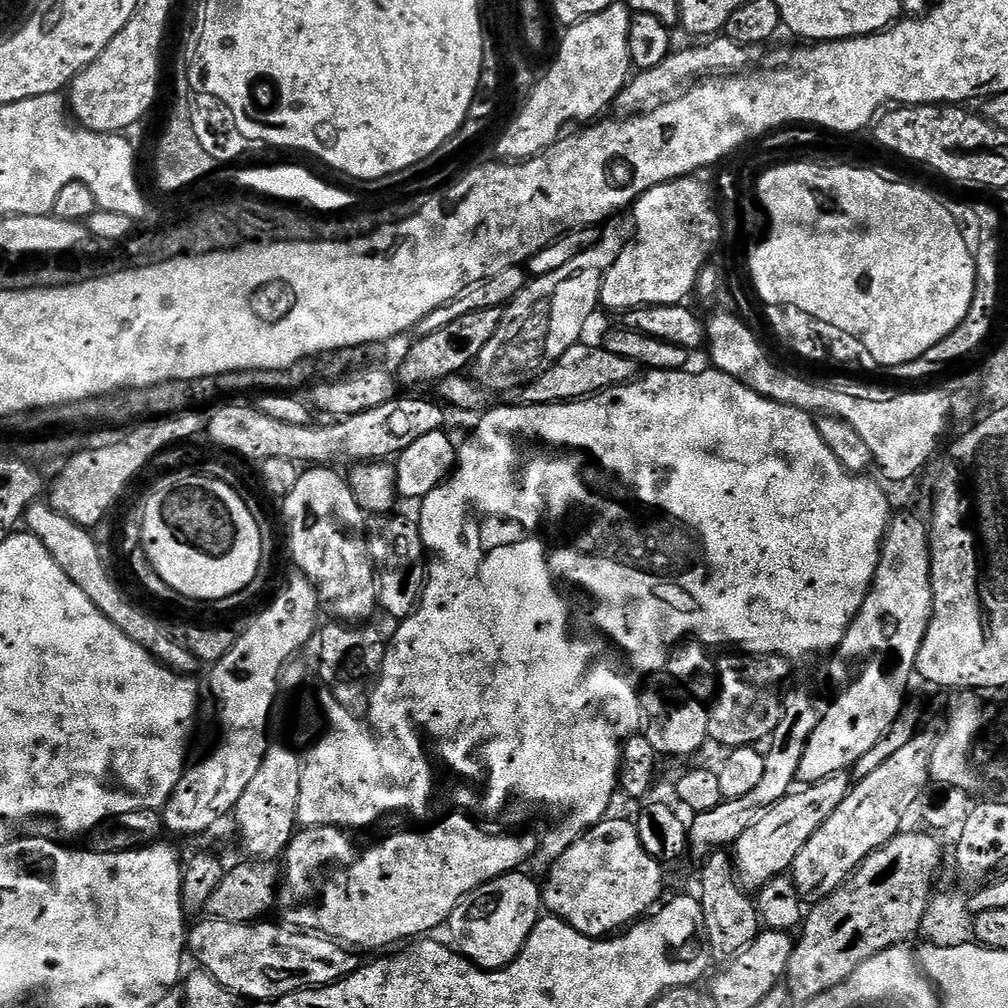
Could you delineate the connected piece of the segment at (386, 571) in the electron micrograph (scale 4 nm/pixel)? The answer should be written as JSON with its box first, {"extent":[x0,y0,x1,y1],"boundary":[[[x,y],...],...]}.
{"extent":[366,515,429,618],"boundary":[[[373,515],[366,524],[366,539],[372,564],[376,567],[379,607],[385,608],[395,618],[403,618],[411,616],[420,603],[424,581],[428,579],[429,561],[426,559],[419,523],[415,519],[407,520],[404,516],[396,515]]]}

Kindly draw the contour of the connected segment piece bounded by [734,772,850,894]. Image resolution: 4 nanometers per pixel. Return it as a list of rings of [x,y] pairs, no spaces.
[[[839,772],[814,785],[801,787],[801,792],[793,790],[753,822],[750,830],[746,830],[734,845],[736,878],[741,888],[752,894],[759,893],[775,876],[785,875],[791,869],[794,858],[798,858],[798,850],[810,842],[818,826],[822,826],[822,822],[826,822],[826,818],[830,818],[848,797],[848,780],[848,772]]]

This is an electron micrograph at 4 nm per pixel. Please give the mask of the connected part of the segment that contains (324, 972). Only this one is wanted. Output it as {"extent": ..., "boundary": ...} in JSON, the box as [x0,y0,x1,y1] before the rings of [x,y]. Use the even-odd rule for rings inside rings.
{"extent":[186,917,362,1002],"boundary":[[[207,917],[196,923],[198,924],[193,929],[192,927],[189,929],[186,938],[189,953],[198,960],[197,965],[203,971],[210,973],[216,981],[222,983],[222,986],[226,986],[237,997],[245,1001],[248,999],[267,1002],[306,988],[322,988],[326,984],[334,984],[337,980],[346,979],[362,967],[362,960],[356,957],[359,955],[351,947],[341,944],[338,940],[332,940],[329,936],[297,930],[280,922],[277,924],[264,924],[268,922],[242,924],[222,922]]]}

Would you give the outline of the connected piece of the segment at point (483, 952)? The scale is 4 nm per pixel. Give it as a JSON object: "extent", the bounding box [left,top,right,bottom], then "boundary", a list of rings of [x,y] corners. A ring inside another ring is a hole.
{"extent":[446,871,542,970],"boundary":[[[527,871],[507,872],[494,878],[478,890],[466,894],[454,906],[446,928],[452,931],[451,943],[460,955],[477,968],[499,970],[511,964],[524,949],[528,936],[542,915],[542,888],[527,876]]]}

